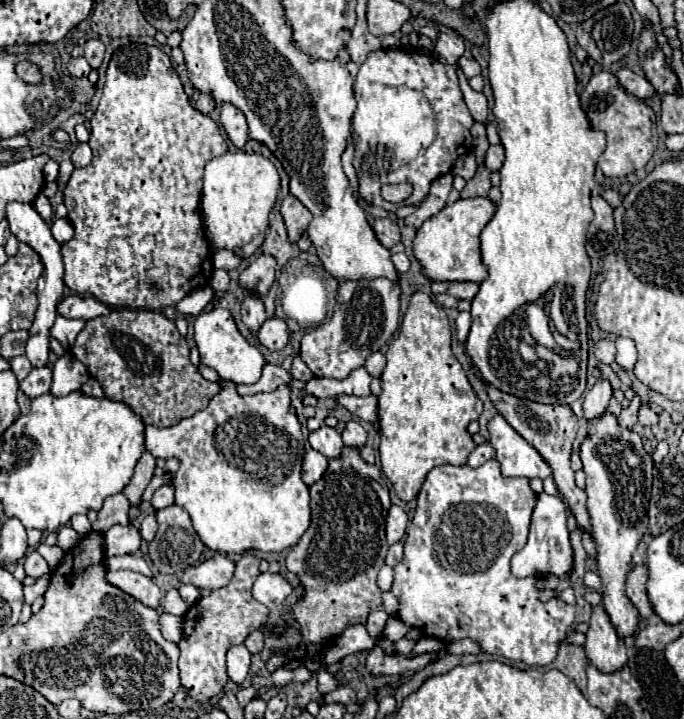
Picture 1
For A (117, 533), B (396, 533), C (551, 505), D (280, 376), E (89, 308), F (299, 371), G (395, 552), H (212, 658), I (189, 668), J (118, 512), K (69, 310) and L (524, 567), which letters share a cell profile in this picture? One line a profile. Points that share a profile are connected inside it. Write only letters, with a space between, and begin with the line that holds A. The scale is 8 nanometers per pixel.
A
B
C L
D
E K
F
G
H I
J

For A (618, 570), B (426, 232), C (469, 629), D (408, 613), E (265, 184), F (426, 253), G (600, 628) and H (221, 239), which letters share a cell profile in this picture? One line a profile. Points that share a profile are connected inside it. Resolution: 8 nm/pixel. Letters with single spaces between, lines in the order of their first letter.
A
B F
C D
E H
G

